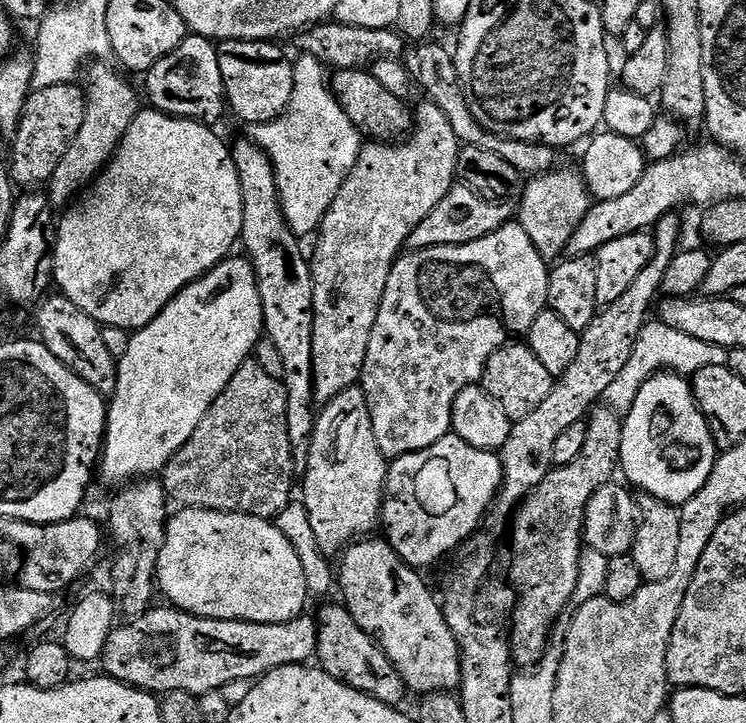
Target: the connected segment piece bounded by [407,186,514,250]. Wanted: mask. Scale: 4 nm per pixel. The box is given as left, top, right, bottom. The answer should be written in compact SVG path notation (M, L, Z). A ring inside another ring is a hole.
M454 186L448 191L446 198L442 198L442 202L438 202L438 206L434 206L434 210L430 210L430 214L426 214L426 218L422 218L418 226L414 226L407 247L415 250L469 244L478 238L486 238L494 234L504 224L509 223L513 216L514 208L511 203L480 196L474 190L463 186Z

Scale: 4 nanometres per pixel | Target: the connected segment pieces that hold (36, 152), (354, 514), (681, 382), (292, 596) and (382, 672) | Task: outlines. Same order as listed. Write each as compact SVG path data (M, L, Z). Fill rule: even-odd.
M76 82L37 88L28 97L20 129L11 137L10 175L19 187L21 184L24 190L32 190L47 185L52 179L58 162L62 162L62 158L66 158L66 150L70 150L70 142L74 142L74 138L78 138L78 130L82 130L87 105L85 89Z
M363 387L347 388L338 398L319 409L316 429L308 455L308 469L302 473L302 503L310 514L310 526L318 546L332 558L343 553L349 544L368 538L382 520L384 489L388 482L389 461L374 438L370 410Z
M661 371L648 379L638 391L633 408L623 417L619 461L623 479L633 489L641 488L641 493L682 506L706 486L717 455L712 431L696 405L691 383L671 371Z
M180 508L169 519L168 527L164 530L164 554L162 562L156 568L156 579L159 591L169 605L180 609L181 612L189 612L191 616L201 616L211 620L241 620L242 622L258 622L259 624L288 624L294 618L298 618L305 611L304 603L310 600L308 587L306 586L306 574L302 574L302 561L298 559L298 553L294 546L290 546L290 538L278 530L275 522L263 520L250 514L241 512L219 512L218 510L202 510L201 508Z
M336 604L326 607L318 614L318 646L315 657L319 667L351 688L378 698L378 702L403 705L406 689L398 670L394 670L394 662L390 662L376 641L358 626L348 608Z

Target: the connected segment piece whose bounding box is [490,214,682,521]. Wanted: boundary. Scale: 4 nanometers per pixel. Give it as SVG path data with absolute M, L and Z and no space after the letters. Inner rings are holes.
M669 214L657 222L654 231L651 233L651 238L654 242L654 254L650 258L646 270L642 270L642 274L638 274L638 278L634 278L634 282L628 287L626 294L622 294L622 298L618 298L618 302L614 302L605 308L600 308L596 313L594 322L590 322L587 330L580 333L578 358L574 358L574 366L570 366L570 370L563 372L555 383L553 383L546 402L542 402L542 406L538 406L538 410L534 410L534 414L529 414L528 417L513 423L510 438L504 443L502 449L504 484L500 487L500 493L496 496L496 502L490 509L491 519L505 519L504 521L507 521L515 513L516 509L519 508L520 503L532 492L532 489L537 488L543 482L548 473L554 468L552 462L554 458L554 441L569 426L574 426L574 422L584 420L590 411L597 406L598 402L603 401L606 390L609 389L610 382L614 382L618 374L625 369L626 362L630 360L631 354L634 353L634 346L638 340L639 332L644 329L645 324L650 320L648 311L651 308L653 311L654 305L661 295L662 278L666 278L666 266L670 266L670 262L676 256L677 252L681 251L680 220L678 217L679 215Z

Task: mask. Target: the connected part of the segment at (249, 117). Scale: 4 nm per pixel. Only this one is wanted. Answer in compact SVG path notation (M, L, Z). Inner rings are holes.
M226 40L217 47L218 66L222 66L222 82L227 107L240 120L245 120L248 126L265 124L276 120L286 110L294 90L294 64L276 42L262 40Z

